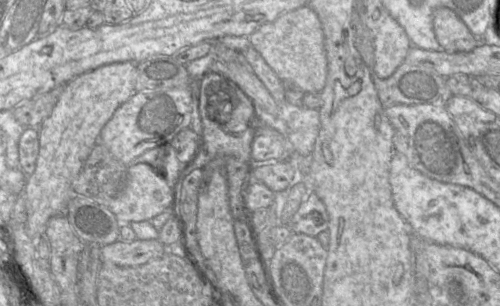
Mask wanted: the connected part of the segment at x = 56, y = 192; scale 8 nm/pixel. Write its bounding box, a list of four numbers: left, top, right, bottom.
[23,62,137,239]

